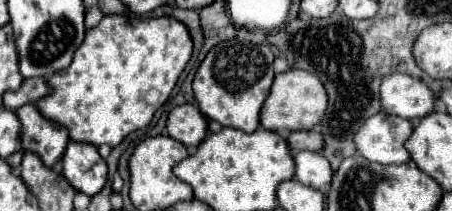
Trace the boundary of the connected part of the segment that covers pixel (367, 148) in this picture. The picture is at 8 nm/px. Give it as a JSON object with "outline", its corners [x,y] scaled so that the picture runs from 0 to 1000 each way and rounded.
{"outline":[[[838,531],[803,578],[785,635],[785,682],[799,739],[834,777],[896,777],[909,758],[896,673],[914,635],[905,569]]]}

